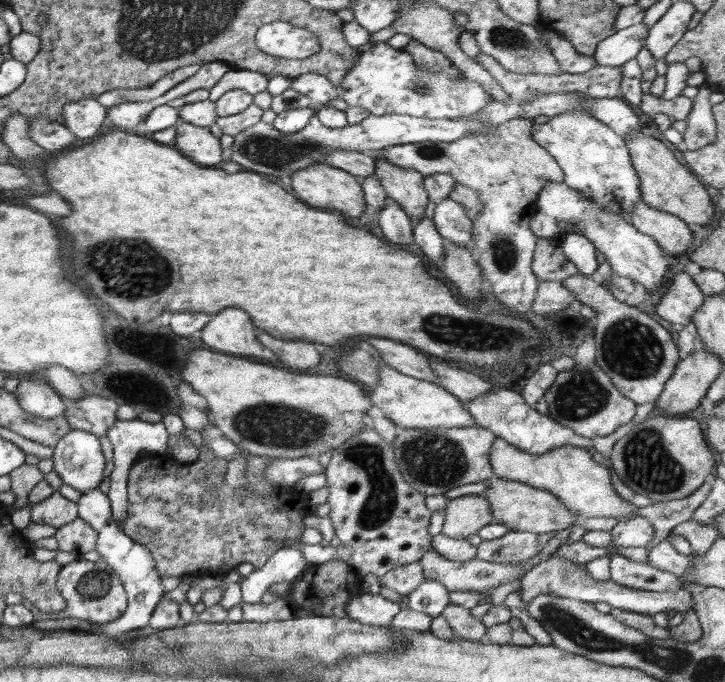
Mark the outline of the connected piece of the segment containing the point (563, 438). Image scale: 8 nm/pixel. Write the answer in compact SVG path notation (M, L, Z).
M494 388L492 393L489 393L484 397L476 400L468 400L468 402L464 402L464 407L470 411L470 414L474 415L478 427L491 430L497 438L502 438L503 441L512 444L512 446L516 446L518 450L522 450L522 452L532 454L532 456L546 454L548 450L554 450L554 448L560 448L560 446L576 446L586 450L590 450L593 447L596 451L602 454L602 457L604 457L603 465L610 469L612 485L620 497L633 503L637 508L654 504L655 501L651 498L634 492L632 488L628 488L628 486L616 476L616 472L614 472L610 460L614 444L628 434L637 424L645 421L647 417L651 415L652 410L654 410L654 402L637 405L636 414L634 414L634 418L632 418L628 424L625 424L622 428L618 428L616 432L612 432L612 434L608 434L608 436L596 436L596 438L593 439L584 438L583 436L576 434L571 428L558 424L558 422L551 417L547 417L545 414L540 414L538 411L533 411L533 406L529 405L521 394L504 388Z

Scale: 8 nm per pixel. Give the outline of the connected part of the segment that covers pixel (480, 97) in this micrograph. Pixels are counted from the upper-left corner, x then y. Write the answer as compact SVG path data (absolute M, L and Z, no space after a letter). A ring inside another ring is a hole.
M386 41L368 44L356 50L359 50L360 56L356 64L348 70L340 86L334 86L325 76L308 73L292 78L290 88L311 98L313 104L326 106L330 99L340 97L346 101L348 107L359 106L370 114L407 114L430 120L472 118L478 116L478 112L493 101L490 99L492 95L474 79L468 79L461 72L458 75L448 75L430 71L428 67L420 67L410 53L394 49ZM418 80L428 86L426 91L416 91Z

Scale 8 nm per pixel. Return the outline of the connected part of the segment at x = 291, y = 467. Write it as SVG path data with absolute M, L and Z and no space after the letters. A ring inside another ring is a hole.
M306 456L296 459L270 459L264 469L264 478L272 486L292 488L297 480L312 473L324 473L325 468L318 462L317 456Z

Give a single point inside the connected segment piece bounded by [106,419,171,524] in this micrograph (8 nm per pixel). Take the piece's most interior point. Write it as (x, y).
(129, 438)

